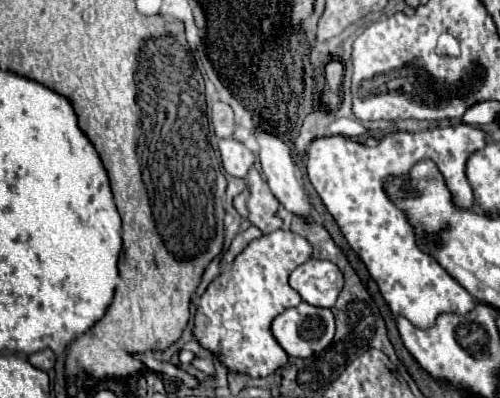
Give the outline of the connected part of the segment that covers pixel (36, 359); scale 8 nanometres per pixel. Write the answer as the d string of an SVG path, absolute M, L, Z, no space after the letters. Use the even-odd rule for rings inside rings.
M41 349L37 353L31 353L27 359L33 367L43 369L43 371L49 371L55 365L55 353L51 349Z

